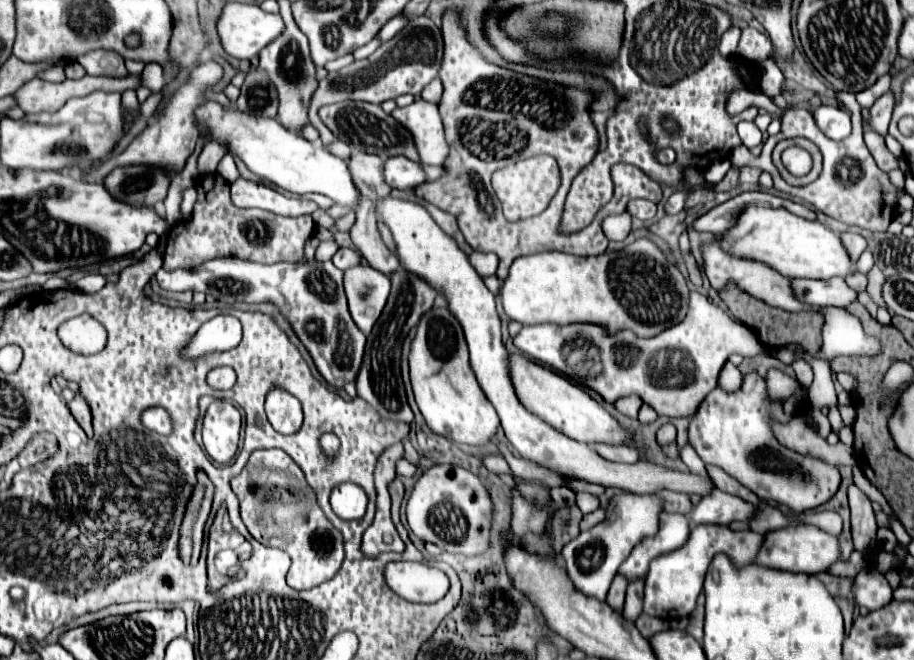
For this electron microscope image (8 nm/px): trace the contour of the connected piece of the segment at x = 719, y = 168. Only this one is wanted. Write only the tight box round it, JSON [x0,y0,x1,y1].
[706,158,730,182]

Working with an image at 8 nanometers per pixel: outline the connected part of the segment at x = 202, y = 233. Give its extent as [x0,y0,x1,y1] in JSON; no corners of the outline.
[164,174,314,270]

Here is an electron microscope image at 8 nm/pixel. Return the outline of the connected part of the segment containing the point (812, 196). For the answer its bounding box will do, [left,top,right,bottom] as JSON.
[730,92,896,232]

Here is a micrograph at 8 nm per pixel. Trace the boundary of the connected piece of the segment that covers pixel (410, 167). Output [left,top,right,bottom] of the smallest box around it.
[384,158,426,188]

